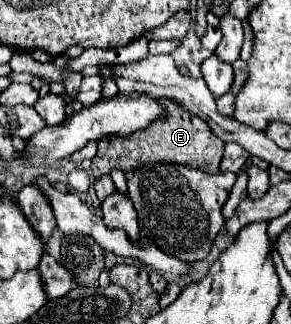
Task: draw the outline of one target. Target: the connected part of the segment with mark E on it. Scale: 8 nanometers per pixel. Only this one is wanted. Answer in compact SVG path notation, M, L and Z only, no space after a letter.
M161 98L159 106L165 108L163 118L153 120L147 128L137 130L129 136L105 136L99 140L99 152L91 160L91 170L95 178L101 174L109 174L111 168L133 170L145 162L181 162L187 166L197 166L201 170L209 170L213 174L219 172L219 162L223 158L225 142L221 142L203 118L187 112L179 102Z

